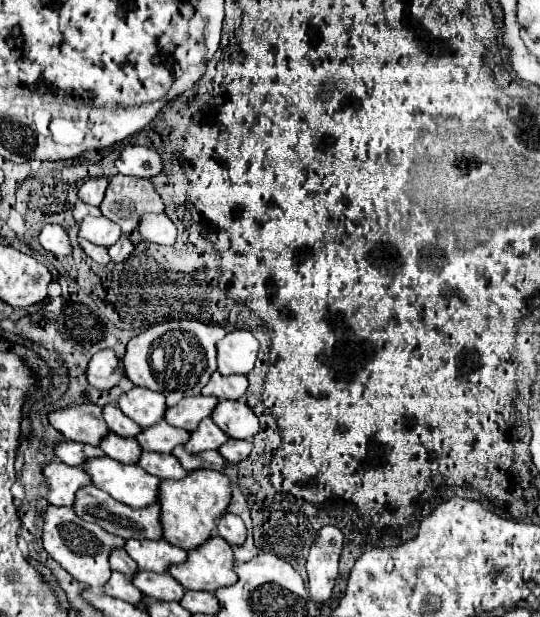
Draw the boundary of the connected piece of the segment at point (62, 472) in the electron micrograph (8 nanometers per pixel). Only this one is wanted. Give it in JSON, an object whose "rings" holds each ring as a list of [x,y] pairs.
{"rings":[[[61,461],[49,463],[43,469],[43,475],[49,481],[47,499],[55,507],[73,507],[75,493],[85,487],[85,483],[93,485],[89,473],[85,473],[81,467],[69,467]]]}

